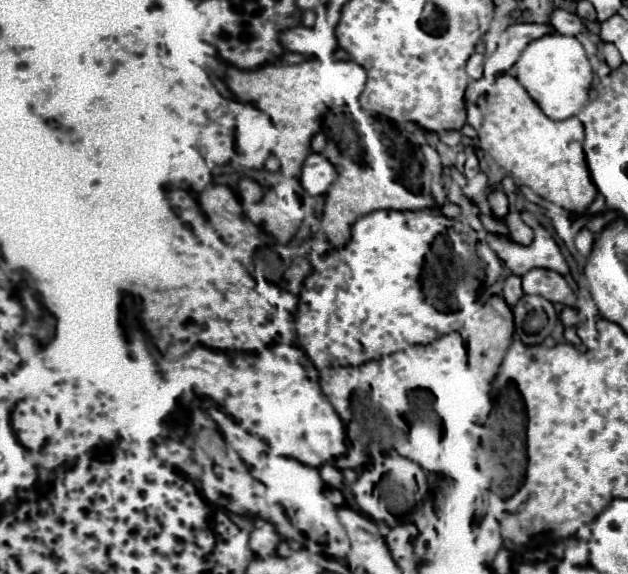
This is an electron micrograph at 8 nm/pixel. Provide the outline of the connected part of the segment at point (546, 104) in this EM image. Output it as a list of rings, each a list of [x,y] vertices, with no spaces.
[[[550,32],[550,36],[532,40],[524,48],[520,60],[516,62],[516,78],[548,118],[564,120],[576,116],[586,104],[594,74],[584,46],[576,36]]]

